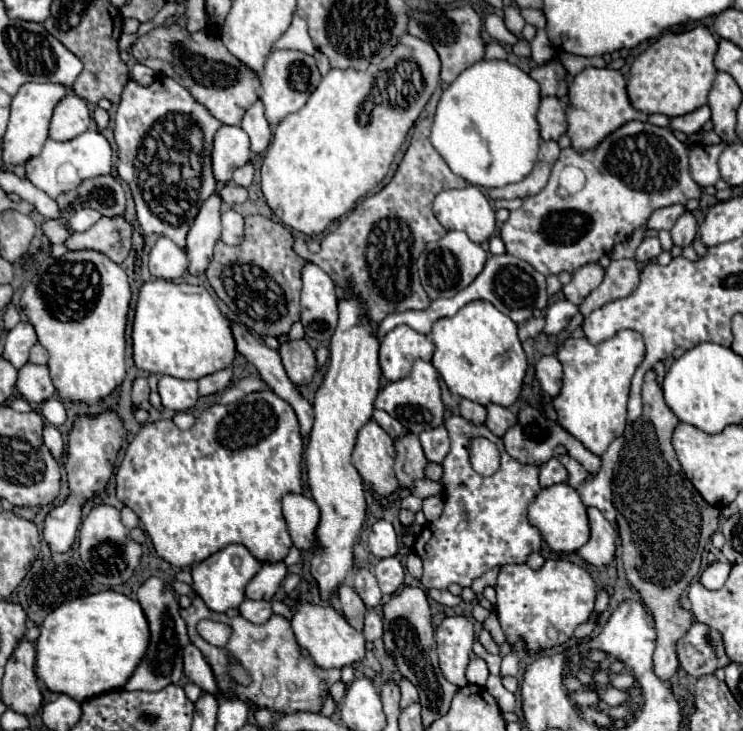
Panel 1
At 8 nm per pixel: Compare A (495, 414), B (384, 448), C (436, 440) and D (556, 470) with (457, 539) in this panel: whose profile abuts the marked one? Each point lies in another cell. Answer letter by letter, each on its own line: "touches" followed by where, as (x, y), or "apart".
A: touches (492, 431)
B: apart
C: touches (449, 442)
D: touches (538, 477)

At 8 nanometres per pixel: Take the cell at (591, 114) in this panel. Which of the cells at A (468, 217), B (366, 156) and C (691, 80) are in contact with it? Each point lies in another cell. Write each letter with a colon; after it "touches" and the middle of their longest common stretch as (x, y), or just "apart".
A: apart
B: apart
C: touches (630, 101)

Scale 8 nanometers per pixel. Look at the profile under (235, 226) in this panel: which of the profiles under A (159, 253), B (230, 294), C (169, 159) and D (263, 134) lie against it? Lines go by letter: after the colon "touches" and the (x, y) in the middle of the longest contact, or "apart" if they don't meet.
A: apart
B: touches (241, 238)
C: apart
D: apart

